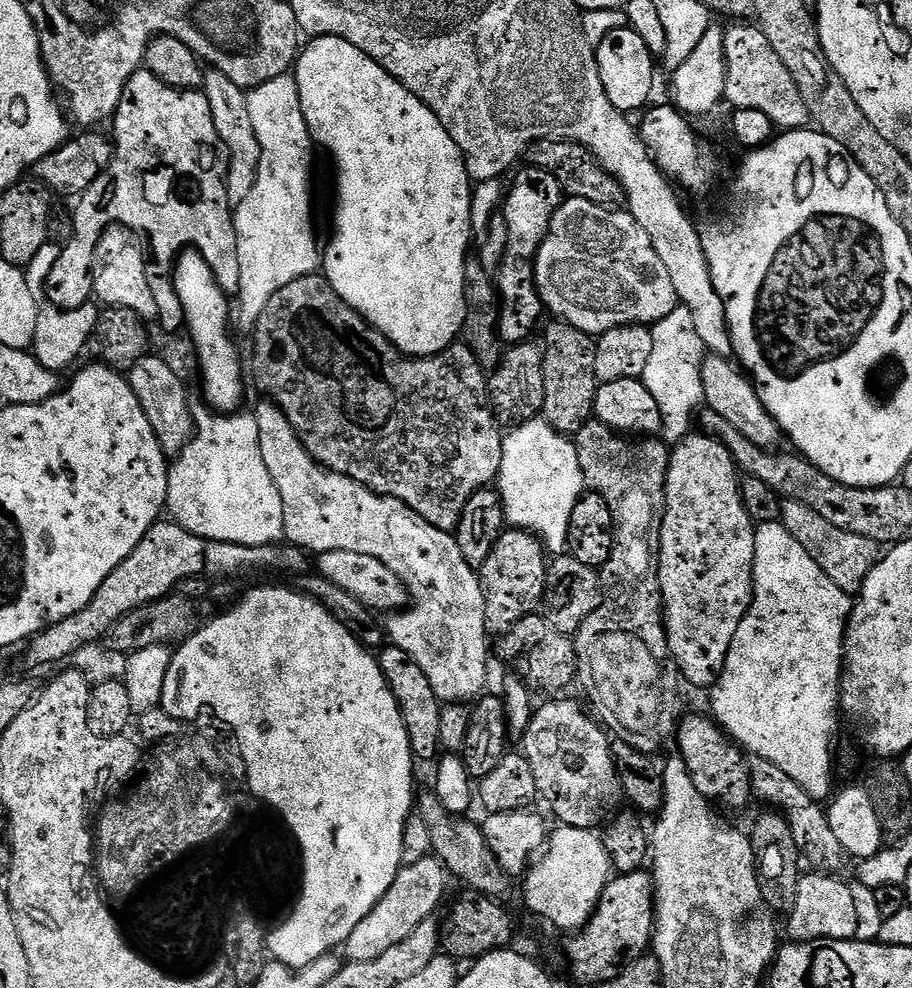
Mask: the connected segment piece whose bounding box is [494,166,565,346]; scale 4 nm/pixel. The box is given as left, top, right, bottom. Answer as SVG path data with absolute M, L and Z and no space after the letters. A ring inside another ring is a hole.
M521 167L516 181L503 197L502 215L506 218L506 250L494 283L500 302L500 339L505 345L523 344L533 335L540 315L546 309L536 289L536 255L550 230L550 222L565 199L558 178L541 168ZM520 172L520 173L519 173Z

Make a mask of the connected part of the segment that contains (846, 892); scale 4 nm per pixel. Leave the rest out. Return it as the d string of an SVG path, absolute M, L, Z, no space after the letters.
M832 874L801 875L791 893L792 913L788 916L788 937L792 942L801 940L851 940L858 929L857 908L851 894L851 883L843 882Z

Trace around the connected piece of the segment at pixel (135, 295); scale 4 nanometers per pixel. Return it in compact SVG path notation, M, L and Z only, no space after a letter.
M114 224L107 228L96 247L96 257L92 267L92 290L95 299L101 305L110 308L134 310L146 322L157 319L154 306L154 293L150 291L150 282L146 278L146 248L141 237L131 228Z

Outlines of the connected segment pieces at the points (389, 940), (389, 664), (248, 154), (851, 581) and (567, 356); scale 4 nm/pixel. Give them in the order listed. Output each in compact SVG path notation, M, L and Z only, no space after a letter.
M435 855L422 858L422 862L403 865L378 906L374 906L374 910L370 910L370 914L366 914L358 926L354 926L354 934L350 934L348 941L342 945L343 955L354 962L370 962L370 958L379 958L381 954L386 954L386 950L398 946L398 942L410 938L410 934L414 934L422 922L437 915L436 907L445 903L444 887L448 880L449 873Z
M385 646L379 649L378 659L382 674L400 707L402 722L406 722L406 734L410 738L413 757L417 761L432 759L435 761L442 752L440 747L442 702L434 694L429 680L426 679L426 674L422 674L422 666L418 666L418 662L414 662L414 658L406 654L406 650L395 646Z
M215 70L205 71L202 91L206 102L210 102L210 114L214 114L214 127L218 130L218 138L226 142L228 151L226 194L228 201L235 206L250 198L250 190L254 190L254 182L258 182L258 166L262 166L262 146L258 146L258 134L254 134L254 122L250 122L248 92L234 86L234 82L226 78L226 74Z
M784 500L780 510L780 520L802 542L806 554L826 570L826 578L834 582L834 586L849 594L859 594L870 570L882 555L881 545L874 543L870 538L862 538L858 534L850 534L846 530L838 530L838 526L830 526L818 510L810 510L810 506L802 506L802 502Z
M552 322L542 337L544 346L543 419L556 432L575 434L593 419L598 381L594 370L596 340L587 332L563 322Z

